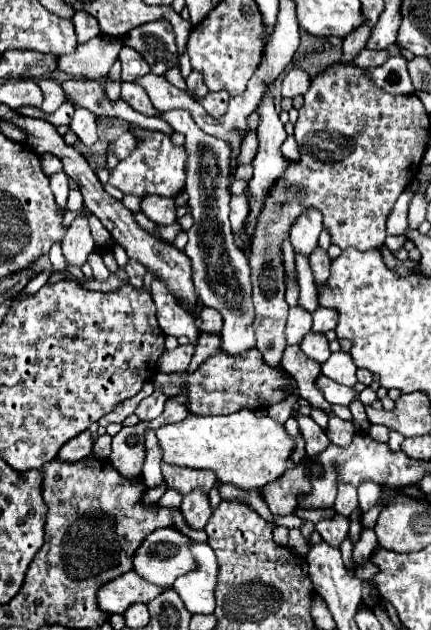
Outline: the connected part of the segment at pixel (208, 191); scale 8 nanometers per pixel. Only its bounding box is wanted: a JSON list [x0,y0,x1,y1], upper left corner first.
[159,109,255,355]

